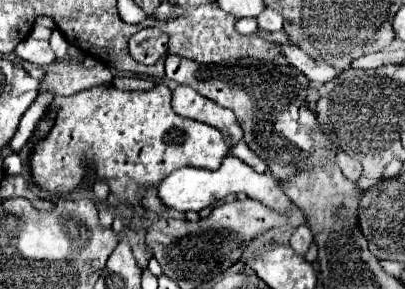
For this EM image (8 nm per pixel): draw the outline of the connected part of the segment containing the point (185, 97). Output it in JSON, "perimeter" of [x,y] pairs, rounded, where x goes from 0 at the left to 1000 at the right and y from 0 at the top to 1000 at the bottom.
{"perimeter":[[[442,298],[437,311],[427,311],[427,381],[442,401],[457,401],[546,450],[565,512],[575,512],[600,478],[600,450],[570,381],[546,374],[541,360],[486,325],[467,298]]]}

